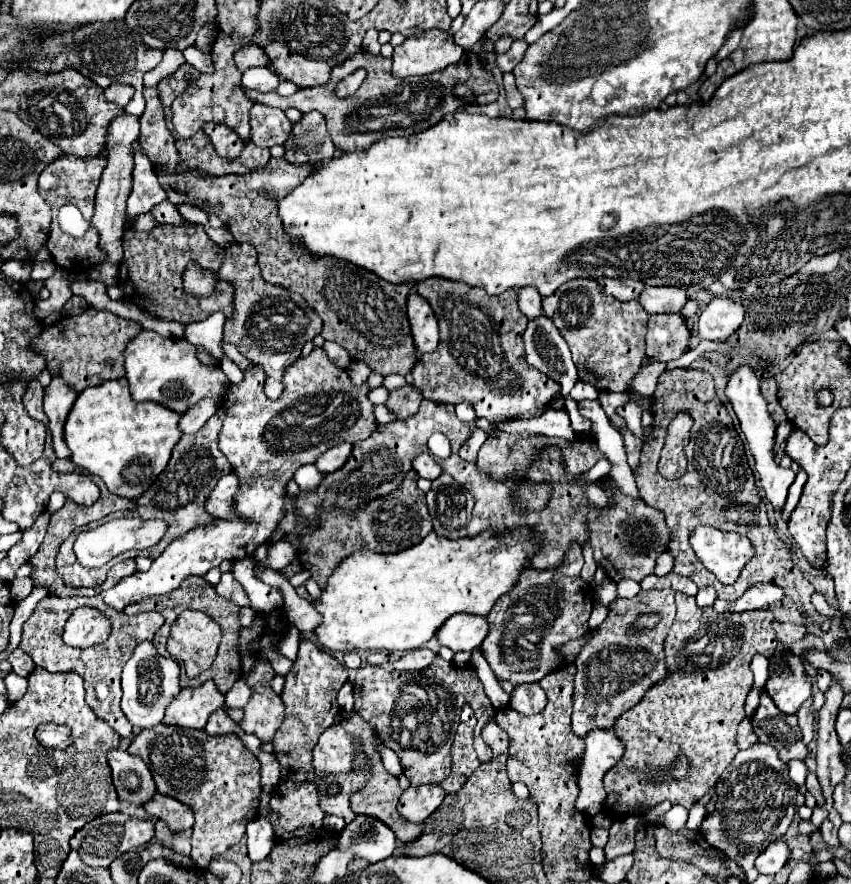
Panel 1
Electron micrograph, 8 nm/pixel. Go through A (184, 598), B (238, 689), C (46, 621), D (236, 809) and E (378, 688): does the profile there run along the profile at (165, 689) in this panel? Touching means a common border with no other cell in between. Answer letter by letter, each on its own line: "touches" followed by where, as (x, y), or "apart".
A: touches (155, 648)
B: apart
C: touches (121, 681)
D: touches (152, 726)
E: apart

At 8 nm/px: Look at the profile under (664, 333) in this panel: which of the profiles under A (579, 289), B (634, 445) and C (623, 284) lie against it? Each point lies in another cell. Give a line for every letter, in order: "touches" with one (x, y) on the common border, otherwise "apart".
A: touches (645, 338)
B: apart
C: apart

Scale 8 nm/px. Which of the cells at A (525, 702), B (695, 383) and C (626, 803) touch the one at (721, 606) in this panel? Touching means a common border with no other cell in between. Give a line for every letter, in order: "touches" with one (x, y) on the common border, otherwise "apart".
A: apart
B: touches (744, 592)
C: touches (736, 611)

